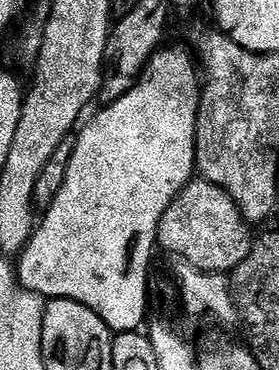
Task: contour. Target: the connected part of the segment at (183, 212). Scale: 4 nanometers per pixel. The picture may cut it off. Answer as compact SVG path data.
M196 176L184 185L184 190L166 208L158 224L156 240L159 249L184 261L185 267L207 274L227 275L246 256L250 256L254 241L253 227L242 216L238 204L222 188Z

